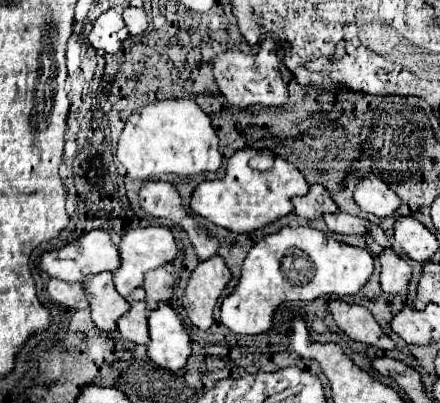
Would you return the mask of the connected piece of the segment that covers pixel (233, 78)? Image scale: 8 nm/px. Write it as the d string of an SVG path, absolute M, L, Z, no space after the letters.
M260 49L254 55L246 55L241 51L227 51L217 55L213 65L215 83L225 95L227 103L237 109L247 109L251 105L267 105L267 107L285 107L287 89L280 72L280 59L274 51Z

